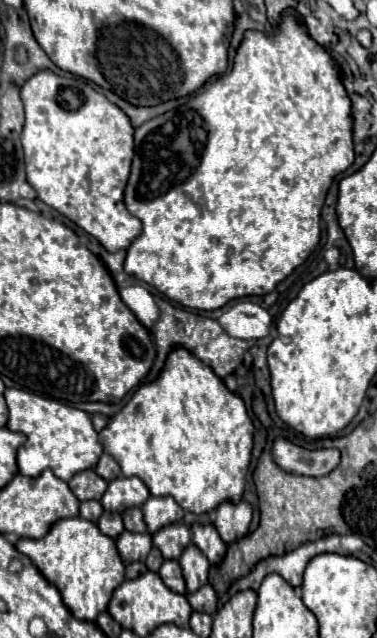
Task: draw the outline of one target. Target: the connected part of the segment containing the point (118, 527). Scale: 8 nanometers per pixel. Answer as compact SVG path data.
M104 511L104 513L102 513L102 519L98 521L98 527L100 527L100 531L102 531L104 535L108 535L108 537L112 537L112 539L116 539L116 537L124 531L122 517L120 517L120 513L116 513L116 511Z

